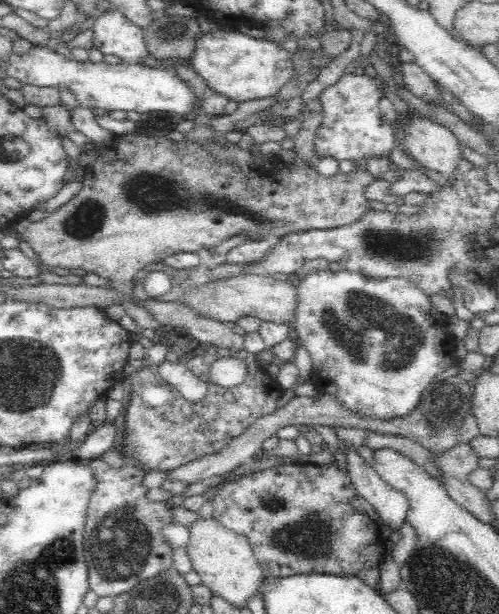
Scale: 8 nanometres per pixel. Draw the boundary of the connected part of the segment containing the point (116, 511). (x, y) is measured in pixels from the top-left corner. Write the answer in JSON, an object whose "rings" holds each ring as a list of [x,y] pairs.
{"rings":[[[102,458],[89,460],[89,465],[95,473],[98,484],[88,505],[86,523],[84,526],[84,557],[87,565],[88,585],[97,596],[116,597],[118,594],[135,588],[141,582],[153,580],[159,574],[169,572],[174,568],[172,552],[168,548],[166,540],[162,539],[160,530],[164,524],[174,521],[171,518],[170,509],[161,502],[150,502],[145,495],[147,489],[143,489],[141,480],[147,472],[136,464],[126,461],[120,468],[113,468]]]}

